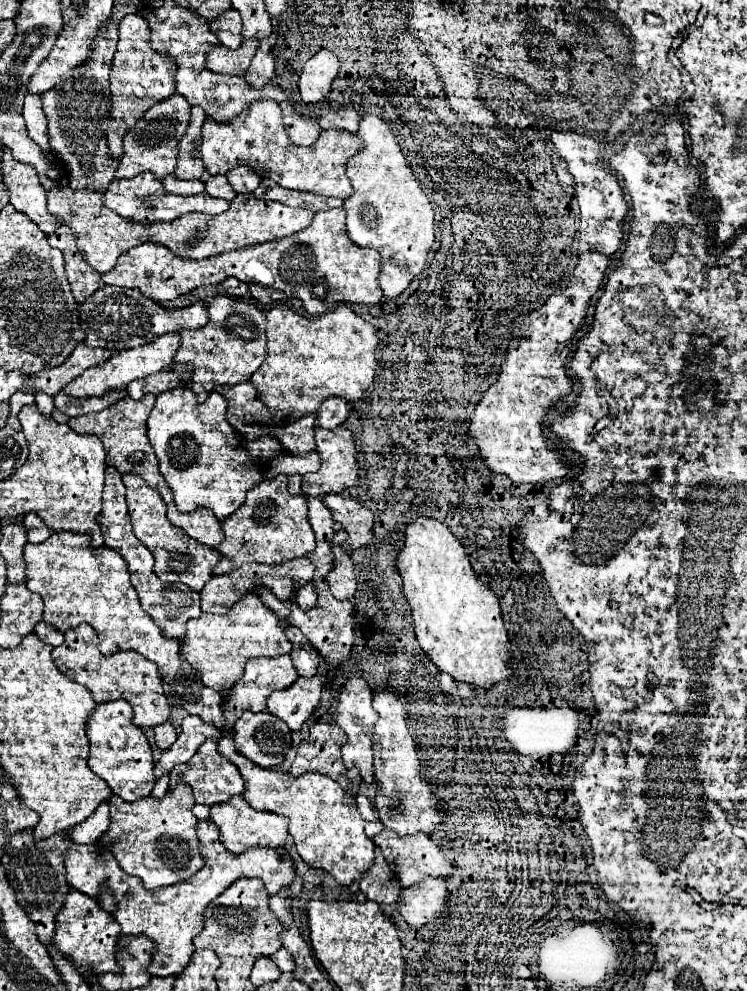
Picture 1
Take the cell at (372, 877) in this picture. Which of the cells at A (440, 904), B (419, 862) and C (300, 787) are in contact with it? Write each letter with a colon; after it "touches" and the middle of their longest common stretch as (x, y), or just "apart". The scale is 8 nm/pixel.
A: touches (399, 898)
B: touches (388, 866)
C: touches (370, 866)

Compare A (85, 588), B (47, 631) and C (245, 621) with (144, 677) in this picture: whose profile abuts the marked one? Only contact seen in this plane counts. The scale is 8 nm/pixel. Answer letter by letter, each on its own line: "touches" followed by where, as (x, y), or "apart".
A: touches (124, 649)
B: touches (62, 642)
C: apart

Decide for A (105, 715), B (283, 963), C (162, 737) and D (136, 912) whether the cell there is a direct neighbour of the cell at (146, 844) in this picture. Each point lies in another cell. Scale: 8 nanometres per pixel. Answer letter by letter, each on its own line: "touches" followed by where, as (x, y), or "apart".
A: touches (129, 801)
B: apart
C: apart
D: touches (140, 878)

